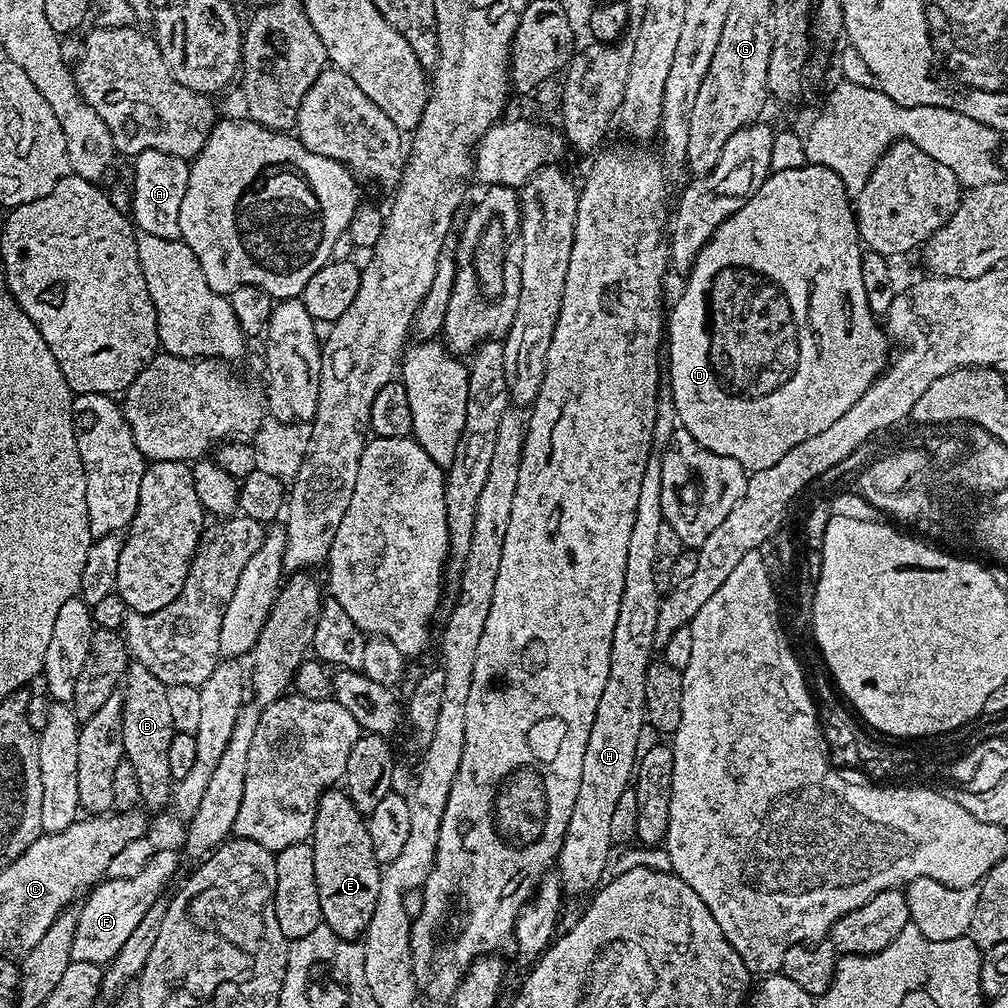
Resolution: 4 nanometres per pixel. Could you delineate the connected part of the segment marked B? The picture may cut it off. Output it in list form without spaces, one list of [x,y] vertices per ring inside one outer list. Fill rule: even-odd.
[[[132,662],[124,671],[122,691],[124,693],[122,714],[124,759],[130,762],[130,766],[134,766],[134,774],[138,774],[140,804],[145,809],[167,809],[174,787],[169,767],[170,742],[178,731],[176,716],[172,713],[172,700],[168,697],[169,685],[154,678],[154,674],[146,670],[146,666]]]

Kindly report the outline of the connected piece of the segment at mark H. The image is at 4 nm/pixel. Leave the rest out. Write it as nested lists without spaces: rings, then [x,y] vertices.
[[[653,458],[648,461],[648,469],[642,478],[638,514],[634,516],[630,547],[626,550],[626,582],[622,586],[618,626],[614,626],[614,642],[610,646],[610,674],[606,678],[606,690],[602,690],[602,698],[598,702],[598,714],[594,714],[590,742],[586,742],[586,758],[582,758],[582,786],[578,786],[578,802],[574,802],[574,814],[570,814],[558,861],[560,886],[568,898],[580,896],[583,892],[591,893],[605,879],[608,851],[614,848],[610,821],[618,807],[618,798],[629,791],[638,767],[638,734],[646,722],[646,670],[654,663],[652,648],[657,647],[656,627],[662,585],[656,574],[656,547],[659,531],[664,526],[662,470],[660,460]]]

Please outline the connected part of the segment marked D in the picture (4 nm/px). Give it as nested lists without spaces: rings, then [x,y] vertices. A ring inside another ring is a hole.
[[[805,163],[804,168],[784,168],[773,171],[772,175],[768,177],[762,187],[758,190],[758,194],[754,194],[754,198],[750,198],[750,202],[746,202],[746,206],[742,206],[742,210],[738,210],[732,215],[726,223],[720,227],[719,231],[715,233],[709,240],[707,247],[699,253],[696,259],[696,265],[692,272],[689,273],[688,285],[684,288],[684,293],[676,300],[676,305],[671,305],[670,317],[668,320],[668,347],[670,346],[670,380],[672,382],[672,393],[670,399],[676,405],[679,423],[689,432],[690,435],[695,436],[700,444],[706,446],[706,450],[711,452],[721,452],[726,458],[734,458],[738,463],[743,464],[745,469],[755,470],[757,468],[769,468],[774,466],[774,462],[778,462],[778,458],[782,458],[790,450],[794,450],[794,446],[798,446],[798,442],[806,442],[806,438],[810,438],[814,434],[818,434],[822,430],[826,430],[826,426],[833,425],[838,422],[838,418],[842,418],[842,414],[846,414],[848,410],[860,398],[862,398],[865,391],[872,387],[877,376],[884,371],[886,365],[889,363],[890,355],[888,356],[888,344],[890,345],[889,337],[886,335],[885,329],[880,328],[877,317],[871,312],[870,306],[867,304],[866,289],[862,282],[862,274],[860,273],[860,262],[862,257],[862,241],[860,239],[860,231],[856,229],[856,214],[850,207],[850,195],[846,186],[842,182],[842,178],[838,173],[832,169],[826,169],[817,164]]]

